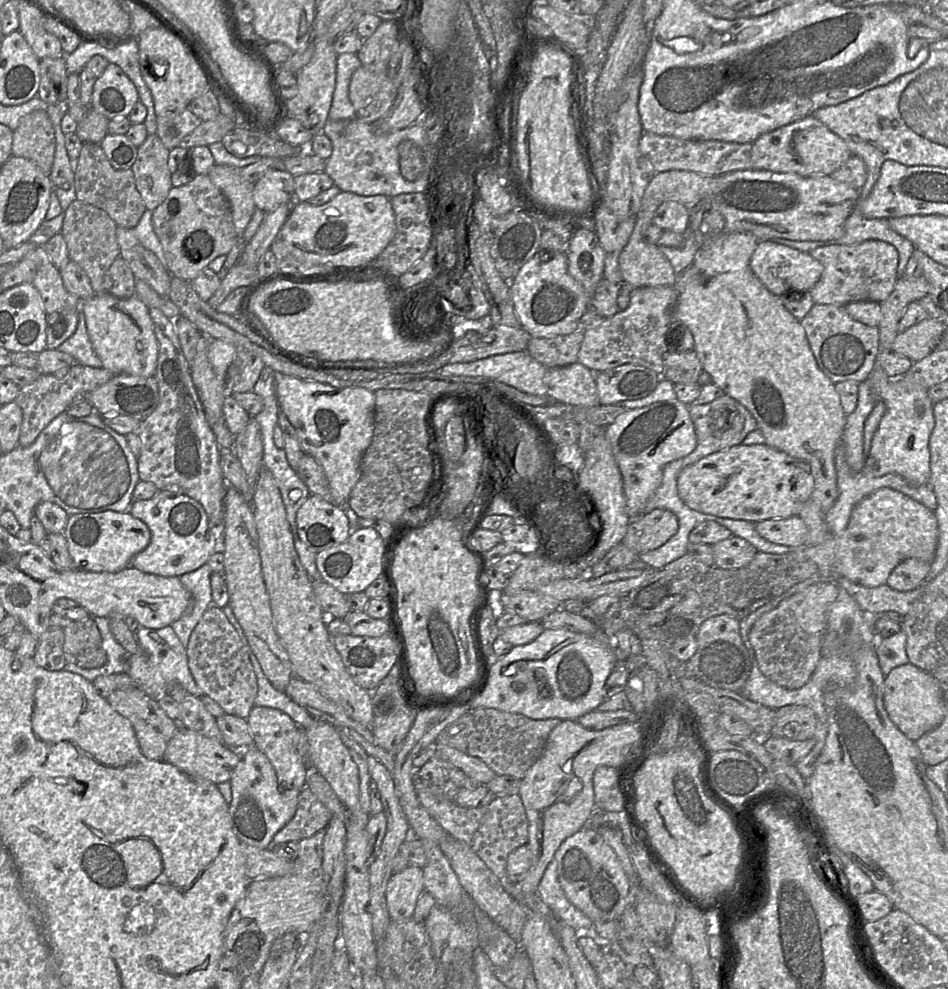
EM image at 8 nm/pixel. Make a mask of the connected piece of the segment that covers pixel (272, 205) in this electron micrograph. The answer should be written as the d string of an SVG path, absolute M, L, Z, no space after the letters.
M273 169L267 171L253 187L253 199L255 205L265 213L278 208L281 204L293 202L295 199L294 176L285 170Z

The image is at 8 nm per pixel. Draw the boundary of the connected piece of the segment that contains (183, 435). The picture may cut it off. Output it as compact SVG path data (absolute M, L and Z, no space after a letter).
M149 308L149 314L158 342L158 360L154 378L158 385L159 402L155 410L142 421L138 430L141 443L138 456L139 477L142 481L154 484L158 490L183 494L198 501L206 511L211 528L214 527L220 534L221 541L224 528L224 498L228 484L222 475L220 449L194 387L190 364L181 350L174 320L169 319L159 308Z

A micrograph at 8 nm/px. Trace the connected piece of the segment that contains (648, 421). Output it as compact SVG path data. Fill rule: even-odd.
M677 398L627 410L607 425L604 431L622 476L626 512L630 521L646 515L642 514L642 509L660 486L664 467L671 461L689 455L697 445L689 406Z

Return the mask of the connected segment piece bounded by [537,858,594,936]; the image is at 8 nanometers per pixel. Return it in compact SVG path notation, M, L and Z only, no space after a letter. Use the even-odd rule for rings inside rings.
M555 858L550 862L543 874L537 888L537 894L557 919L577 931L577 936L594 936L591 919L568 900L562 889Z

